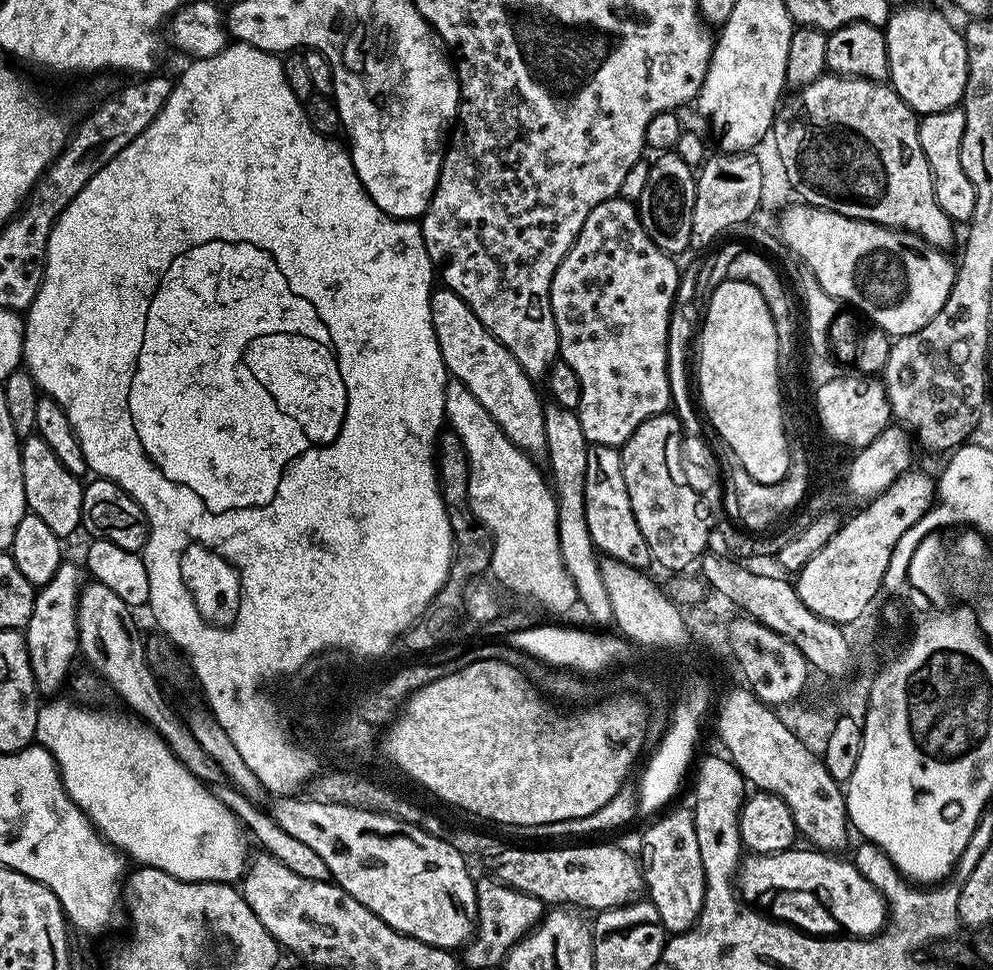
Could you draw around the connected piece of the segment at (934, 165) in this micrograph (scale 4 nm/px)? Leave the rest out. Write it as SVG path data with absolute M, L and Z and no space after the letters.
M963 107L947 108L941 112L927 113L920 120L918 138L922 142L922 154L926 154L926 162L932 171L934 194L938 198L938 206L946 210L946 214L954 222L967 222L970 214L974 214L974 186L970 186L970 178L966 178L966 170L962 170L962 134L966 130L966 114Z

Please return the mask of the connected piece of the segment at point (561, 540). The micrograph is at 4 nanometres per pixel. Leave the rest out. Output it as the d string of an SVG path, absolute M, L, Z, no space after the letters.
M552 402L545 407L546 450L548 455L547 471L550 473L550 487L556 497L556 513L558 514L558 544L562 550L562 562L566 566L566 574L576 587L576 599L588 611L590 619L596 626L608 626L613 623L610 610L610 594L606 594L606 586L602 583L598 549L590 538L590 526L586 522L586 454L589 442L582 430L580 417L571 408Z

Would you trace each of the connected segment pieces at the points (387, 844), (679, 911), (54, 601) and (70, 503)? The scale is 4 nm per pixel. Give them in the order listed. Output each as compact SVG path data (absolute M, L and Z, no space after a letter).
M277 795L270 804L270 815L277 826L310 846L329 867L329 874L346 894L358 898L366 910L378 914L386 926L418 938L430 946L460 950L476 931L476 884L468 877L469 861L454 846L439 836L432 836L425 828L400 819L388 810L353 808L351 804L333 804L319 798L299 800L299 795Z
M685 807L666 815L653 819L653 824L644 832L642 871L646 896L658 910L660 925L665 933L675 934L693 928L698 922L698 914L702 914L704 871L691 811Z
M61 561L50 582L44 584L35 598L34 610L31 611L30 622L24 630L28 641L28 657L32 663L32 673L36 679L36 688L41 697L48 698L64 683L68 684L68 671L72 663L78 660L79 634L77 626L78 595L84 586L84 572L78 565Z
M35 434L23 437L20 446L20 461L22 462L22 490L24 491L24 503L31 515L42 518L50 530L61 538L67 538L75 528L81 527L82 498L84 497L84 484L81 477L70 474L54 450L46 446L46 442Z

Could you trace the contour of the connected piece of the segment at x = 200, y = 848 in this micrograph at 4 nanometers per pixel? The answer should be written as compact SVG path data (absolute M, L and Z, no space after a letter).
M45 703L38 714L35 743L52 753L66 794L91 820L93 828L125 857L133 856L137 865L157 868L179 880L209 880L219 884L239 881L249 855L244 845L246 832L240 821L214 796L209 785L198 780L173 756L159 733L125 715L103 712L100 708L79 708L76 704Z

